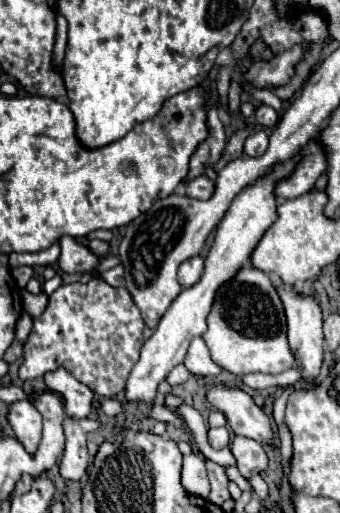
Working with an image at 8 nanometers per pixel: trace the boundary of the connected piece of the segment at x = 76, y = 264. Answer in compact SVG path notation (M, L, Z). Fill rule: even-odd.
M61 236L57 240L57 244L61 246L61 254L59 254L57 264L59 264L59 268L63 272L79 272L79 274L83 274L83 272L91 272L95 268L97 256L89 248L75 242L75 238Z

